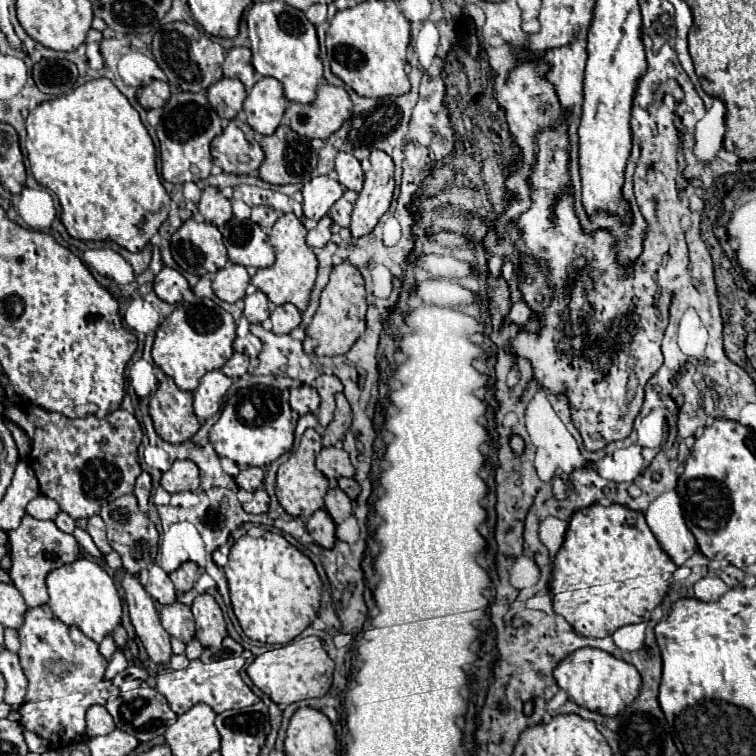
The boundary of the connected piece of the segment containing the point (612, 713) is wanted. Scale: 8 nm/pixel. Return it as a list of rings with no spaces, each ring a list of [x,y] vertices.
[[[592,647],[578,649],[560,661],[560,665],[554,669],[554,679],[558,687],[568,693],[570,701],[606,717],[616,717],[622,709],[626,709],[638,697],[642,685],[640,673],[634,665]]]

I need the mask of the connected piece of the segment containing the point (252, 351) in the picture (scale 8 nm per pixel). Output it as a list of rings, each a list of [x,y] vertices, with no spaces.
[[[246,335],[246,337],[236,337],[236,347],[234,347],[236,351],[240,351],[240,353],[246,353],[246,355],[250,355],[252,359],[260,353],[260,349],[262,349],[262,343],[260,343],[260,339],[258,337],[254,337],[254,335]]]

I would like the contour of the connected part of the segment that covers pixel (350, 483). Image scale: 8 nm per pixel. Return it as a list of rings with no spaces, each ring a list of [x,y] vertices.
[[[340,477],[340,479],[338,479],[338,485],[340,485],[340,489],[342,489],[350,499],[356,499],[358,493],[360,493],[360,485],[358,485],[354,479]]]

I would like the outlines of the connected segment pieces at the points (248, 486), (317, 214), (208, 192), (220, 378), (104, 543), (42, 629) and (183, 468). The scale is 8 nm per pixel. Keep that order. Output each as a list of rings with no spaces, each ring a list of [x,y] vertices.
[[[244,467],[236,477],[236,485],[244,491],[256,491],[258,487],[262,487],[262,481],[264,481],[264,471],[260,467]]]
[[[326,175],[312,177],[302,187],[304,215],[314,221],[322,219],[328,213],[328,209],[342,197],[342,193],[344,193],[344,187],[336,179],[330,179]]]
[[[210,185],[204,187],[204,191],[202,191],[198,211],[206,223],[212,223],[216,227],[224,225],[232,217],[230,201],[220,193],[218,187],[210,187]]]
[[[210,371],[202,377],[198,389],[194,391],[194,413],[200,423],[220,411],[222,399],[230,389],[232,379],[224,377],[222,371]]]
[[[94,515],[94,517],[88,519],[88,527],[86,527],[86,531],[90,533],[90,537],[94,539],[96,547],[98,547],[104,555],[108,555],[108,553],[112,551],[108,539],[106,539],[106,527],[104,527],[104,521],[102,521],[100,515]]]
[[[40,605],[30,609],[24,615],[24,625],[18,629],[20,635],[20,667],[28,679],[28,693],[26,693],[26,703],[20,707],[20,725],[28,731],[36,731],[40,737],[44,737],[52,749],[56,747],[68,747],[70,741],[86,733],[86,721],[84,715],[88,707],[92,705],[106,705],[106,699],[110,695],[116,695],[118,689],[104,679],[104,669],[108,661],[98,653],[98,643],[88,641],[84,633],[76,627],[66,627],[48,605]]]
[[[184,459],[184,461],[174,461],[168,473],[162,473],[162,487],[168,493],[178,493],[178,491],[196,491],[200,485],[200,475],[198,467]]]

